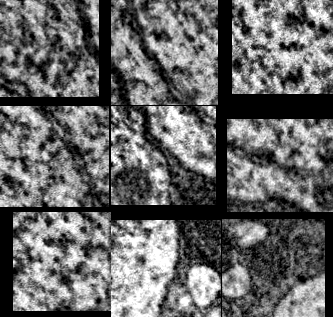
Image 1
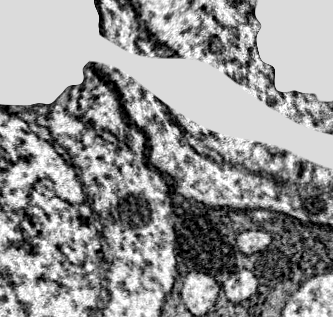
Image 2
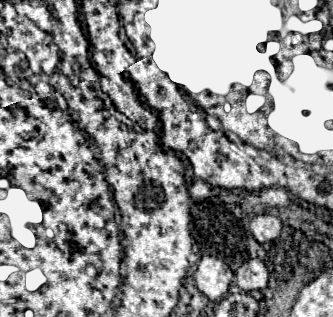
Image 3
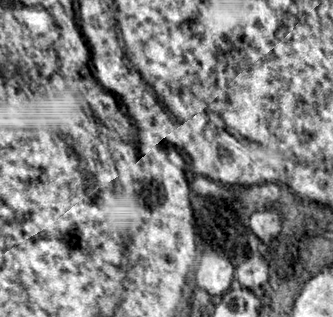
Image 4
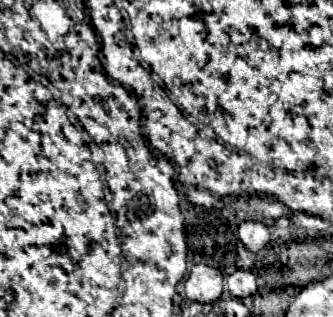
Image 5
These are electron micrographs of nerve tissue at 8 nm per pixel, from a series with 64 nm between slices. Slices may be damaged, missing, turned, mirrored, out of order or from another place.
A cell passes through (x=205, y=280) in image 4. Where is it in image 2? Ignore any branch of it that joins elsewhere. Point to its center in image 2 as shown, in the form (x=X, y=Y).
(x=200, y=291)

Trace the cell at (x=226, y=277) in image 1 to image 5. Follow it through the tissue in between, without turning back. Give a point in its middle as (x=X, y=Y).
(x=242, y=284)

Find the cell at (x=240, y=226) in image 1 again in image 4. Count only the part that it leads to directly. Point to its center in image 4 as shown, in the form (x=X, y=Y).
(x=265, y=225)

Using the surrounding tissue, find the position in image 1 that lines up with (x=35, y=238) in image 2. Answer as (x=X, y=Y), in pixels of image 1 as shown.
(x=52, y=216)

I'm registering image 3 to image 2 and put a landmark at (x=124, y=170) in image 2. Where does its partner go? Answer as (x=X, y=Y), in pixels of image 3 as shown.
(x=138, y=152)

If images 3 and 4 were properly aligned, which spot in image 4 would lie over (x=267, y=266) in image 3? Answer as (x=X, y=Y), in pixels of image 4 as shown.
(x=268, y=261)

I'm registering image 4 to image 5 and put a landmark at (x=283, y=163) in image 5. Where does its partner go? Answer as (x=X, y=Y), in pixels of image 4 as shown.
(x=293, y=155)

